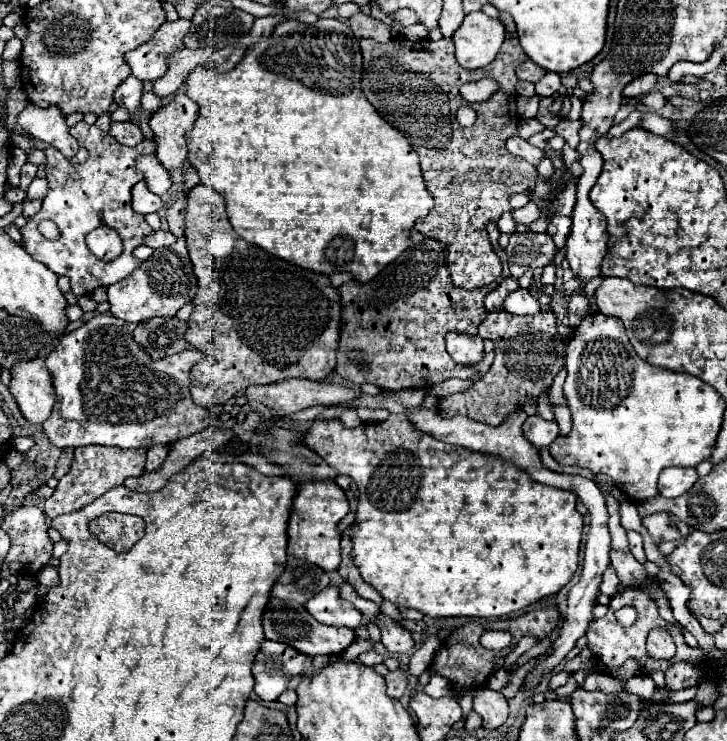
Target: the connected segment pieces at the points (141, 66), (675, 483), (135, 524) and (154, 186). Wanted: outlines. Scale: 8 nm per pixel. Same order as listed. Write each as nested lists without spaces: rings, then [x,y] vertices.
[[[176,20],[176,22],[164,22],[160,30],[140,48],[130,50],[124,60],[128,62],[132,76],[138,80],[158,80],[168,70],[168,58],[182,46],[184,36],[190,30],[188,20]]]
[[[666,468],[658,480],[658,494],[678,498],[686,494],[698,480],[694,468]]]
[[[106,513],[91,522],[90,531],[112,550],[126,552],[145,533],[145,523],[136,515]]]
[[[142,154],[136,158],[136,170],[144,174],[144,180],[148,184],[148,188],[162,196],[170,186],[172,186],[172,180],[170,180],[170,174],[168,170],[158,162],[156,156],[152,154]]]

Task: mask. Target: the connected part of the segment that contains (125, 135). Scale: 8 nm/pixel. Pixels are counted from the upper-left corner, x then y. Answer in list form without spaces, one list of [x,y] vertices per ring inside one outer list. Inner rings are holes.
[[[110,122],[110,136],[124,146],[136,146],[142,140],[142,132],[132,122]]]

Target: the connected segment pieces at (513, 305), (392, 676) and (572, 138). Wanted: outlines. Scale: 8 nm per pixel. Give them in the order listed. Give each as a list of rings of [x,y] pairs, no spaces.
[[[518,288],[518,290],[512,292],[512,296],[508,296],[508,300],[504,302],[504,310],[506,310],[506,312],[512,312],[512,314],[520,314],[520,316],[536,314],[536,312],[540,312],[540,302],[538,302],[538,298],[536,298],[530,290]]]
[[[402,668],[388,672],[384,676],[384,680],[386,680],[386,686],[388,686],[388,694],[392,698],[400,698],[404,694],[406,686],[408,686],[408,678],[406,678],[406,672]]]
[[[562,120],[558,126],[556,126],[556,134],[560,134],[572,148],[578,146],[578,132],[582,128],[582,120]]]

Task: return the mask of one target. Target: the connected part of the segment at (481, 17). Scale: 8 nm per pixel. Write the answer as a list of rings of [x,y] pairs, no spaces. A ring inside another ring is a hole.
[[[484,12],[466,14],[462,26],[452,36],[458,64],[468,70],[488,66],[496,58],[504,36],[506,30],[500,20],[490,18]]]

